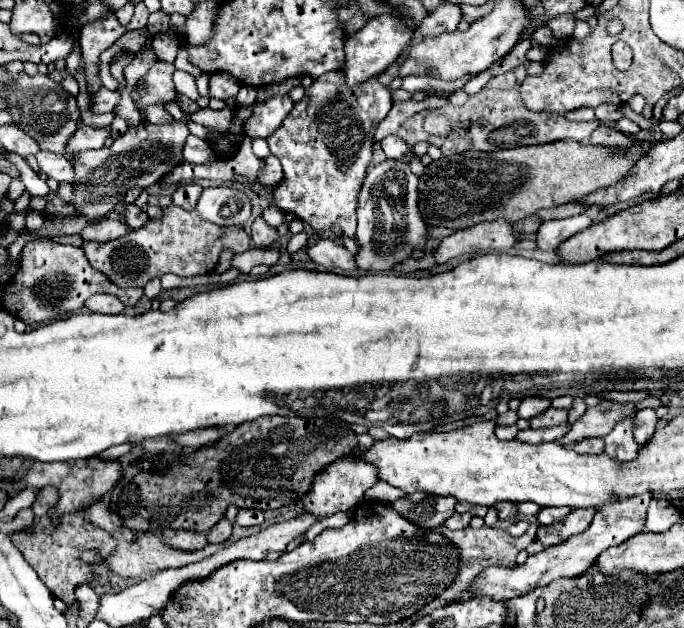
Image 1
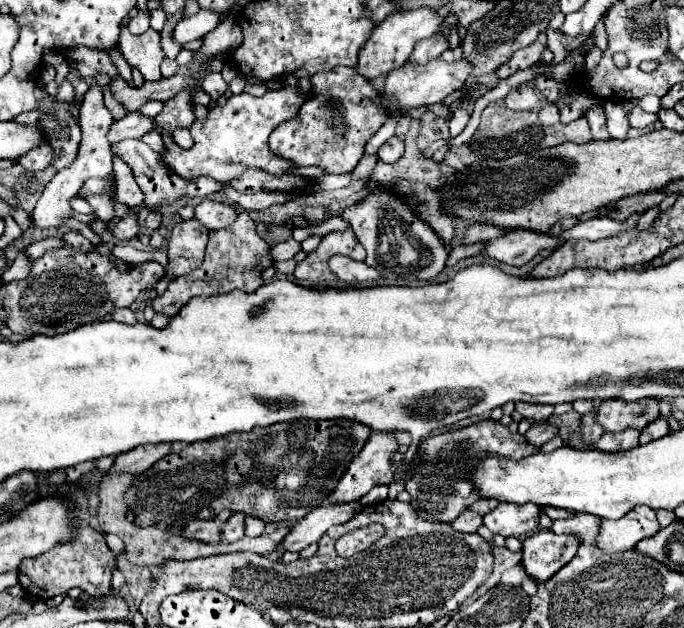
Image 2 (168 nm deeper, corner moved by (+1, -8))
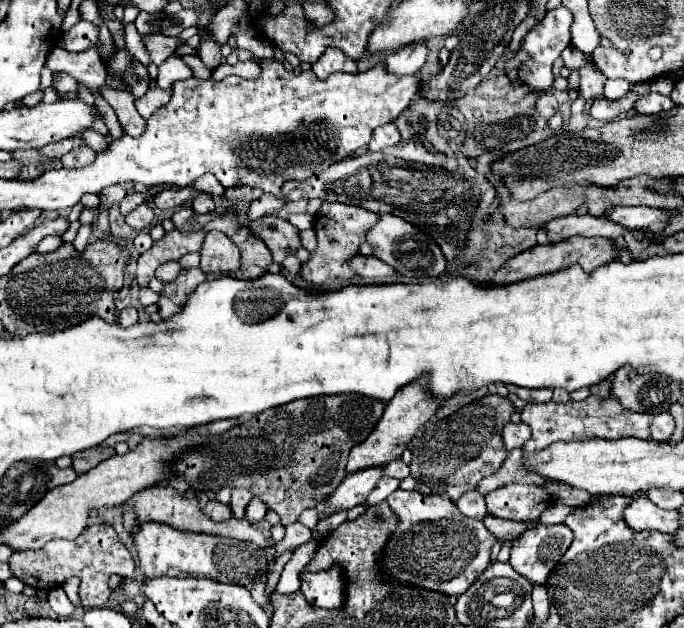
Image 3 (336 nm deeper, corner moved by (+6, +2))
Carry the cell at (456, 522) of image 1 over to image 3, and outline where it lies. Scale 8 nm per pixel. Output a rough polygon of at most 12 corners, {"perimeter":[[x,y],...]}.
{"perimeter":[[478,490],[462,494],[456,506],[468,518],[484,520],[486,502]]}

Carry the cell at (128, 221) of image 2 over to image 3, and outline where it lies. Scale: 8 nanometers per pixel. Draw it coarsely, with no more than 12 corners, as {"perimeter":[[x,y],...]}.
{"perimeter":[[148,202],[134,208],[126,222],[144,230],[154,224],[154,208]]}

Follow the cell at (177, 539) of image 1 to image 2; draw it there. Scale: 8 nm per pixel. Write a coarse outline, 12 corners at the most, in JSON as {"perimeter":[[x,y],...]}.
{"perimeter":[[215,520],[189,522],[181,536],[219,544]]}

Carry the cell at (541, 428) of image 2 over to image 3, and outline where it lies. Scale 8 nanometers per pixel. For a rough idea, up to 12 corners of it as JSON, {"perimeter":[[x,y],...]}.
{"perimeter":[[508,422],[502,442],[508,452],[520,448],[532,436],[524,422]]}

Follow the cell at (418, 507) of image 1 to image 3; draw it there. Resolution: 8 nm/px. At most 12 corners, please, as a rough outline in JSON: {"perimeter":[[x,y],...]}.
{"perimeter":[[488,394],[430,422],[412,450],[422,494],[458,500],[508,452],[514,404]]}

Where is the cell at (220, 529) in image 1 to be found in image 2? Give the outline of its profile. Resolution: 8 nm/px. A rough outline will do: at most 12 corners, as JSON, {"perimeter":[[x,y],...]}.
{"perimeter":[[233,514],[221,528],[223,542],[243,538],[243,514]]}

